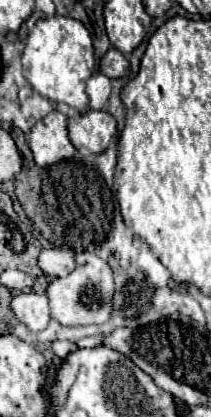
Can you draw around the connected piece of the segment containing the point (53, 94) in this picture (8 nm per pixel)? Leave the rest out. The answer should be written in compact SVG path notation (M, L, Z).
M48 16L36 22L32 32L28 34L28 42L22 54L24 76L32 84L32 88L54 102L66 102L76 112L86 112L90 108L86 96L86 82L94 72L94 50L90 32L70 16Z

